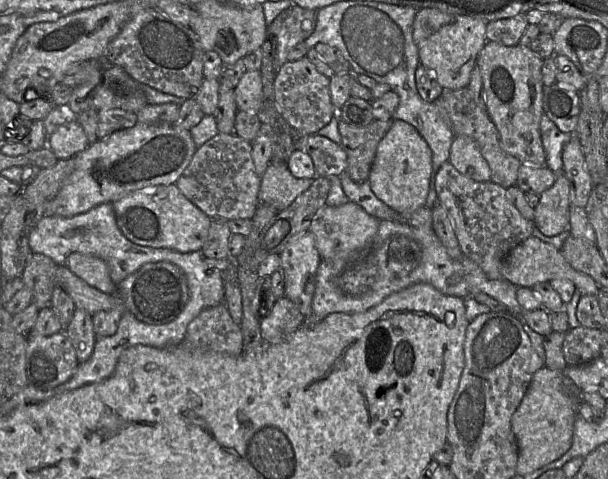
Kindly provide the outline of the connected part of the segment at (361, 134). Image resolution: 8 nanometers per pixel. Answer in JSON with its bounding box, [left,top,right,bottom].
[334,107,394,182]

